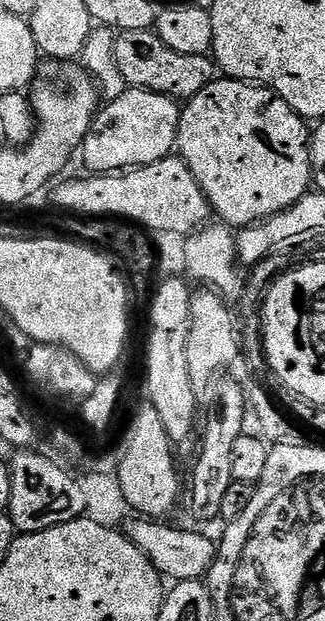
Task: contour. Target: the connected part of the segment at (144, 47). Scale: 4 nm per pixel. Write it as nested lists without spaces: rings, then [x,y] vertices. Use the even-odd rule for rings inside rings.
[[[153,30],[121,32],[114,44],[116,65],[131,88],[169,95],[175,101],[189,101],[208,82],[207,60],[203,56],[181,55],[168,49],[168,45],[164,45],[162,38]]]

